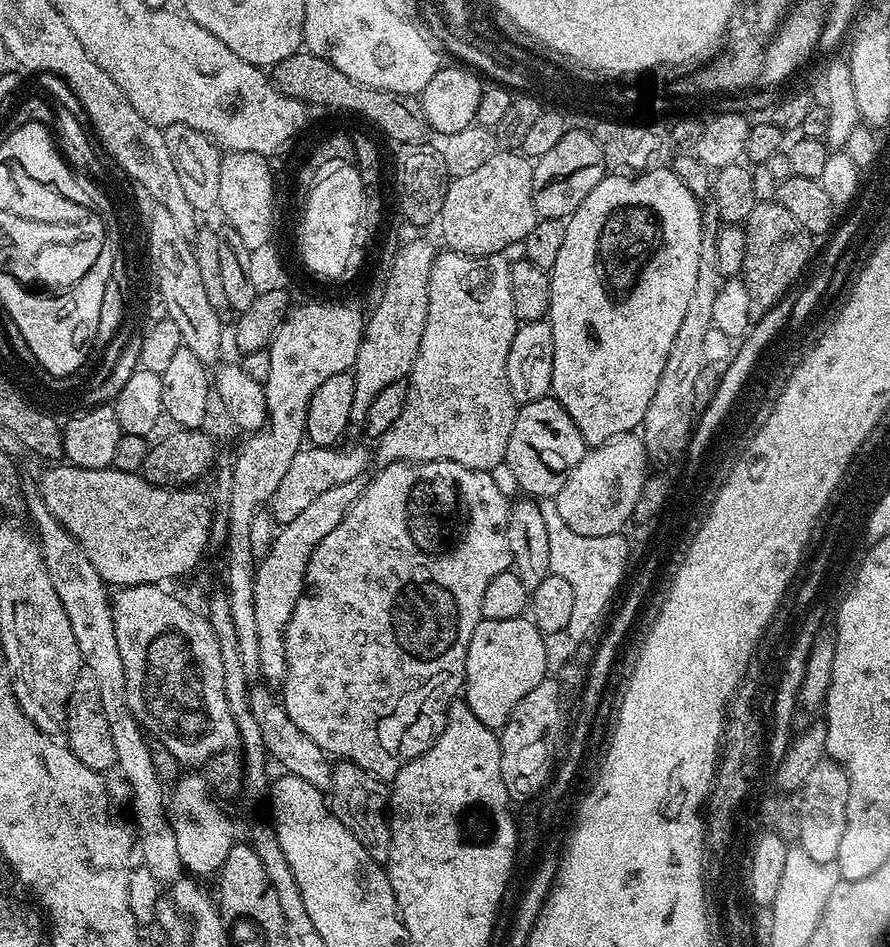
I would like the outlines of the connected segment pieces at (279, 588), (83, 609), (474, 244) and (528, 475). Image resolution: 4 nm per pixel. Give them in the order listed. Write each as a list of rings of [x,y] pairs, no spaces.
[[[363,479],[351,480],[345,484],[330,486],[320,497],[314,498],[294,522],[283,525],[273,535],[272,545],[268,553],[259,557],[254,578],[254,619],[258,622],[258,666],[263,683],[268,686],[280,686],[286,678],[288,663],[286,662],[286,646],[289,641],[284,637],[288,632],[288,623],[293,623],[302,597],[306,592],[308,563],[314,550],[346,518],[350,506],[360,497],[364,489]]]
[[[25,487],[23,493],[26,516],[32,519],[31,527],[46,562],[50,582],[54,582],[54,590],[58,590],[58,602],[62,602],[62,610],[66,610],[66,618],[70,618],[70,630],[74,630],[74,642],[78,642],[83,667],[88,668],[98,681],[98,694],[102,694],[102,714],[106,714],[110,738],[114,738],[116,768],[125,781],[129,778],[159,778],[150,758],[149,737],[132,717],[130,710],[126,694],[126,669],[122,666],[122,654],[118,654],[118,638],[114,638],[109,585],[105,584],[98,570],[94,570],[94,562],[90,562],[86,550],[82,550],[66,526],[62,526],[62,522],[50,514],[39,487]]]
[[[497,150],[471,174],[462,174],[449,183],[438,229],[453,252],[471,256],[499,256],[510,242],[518,242],[534,230],[537,214],[532,197],[532,166],[529,157],[516,150]]]
[[[549,394],[517,407],[516,421],[510,430],[510,442],[506,442],[504,463],[508,464],[510,471],[514,473],[516,488],[524,491],[521,493],[532,498],[554,498],[560,493],[562,486],[566,486],[566,478],[570,478],[574,466],[582,462],[585,451],[584,435],[578,430],[578,426],[574,426],[574,418],[570,418],[570,414],[566,414],[566,410],[558,403],[556,397]]]

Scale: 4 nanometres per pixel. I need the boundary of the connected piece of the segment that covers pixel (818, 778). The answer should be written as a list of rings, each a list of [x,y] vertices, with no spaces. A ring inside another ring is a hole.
[[[825,758],[814,766],[802,789],[802,830],[798,847],[814,862],[835,861],[838,846],[842,846],[842,834],[846,834],[846,806],[850,798],[850,782],[846,770],[835,760]]]

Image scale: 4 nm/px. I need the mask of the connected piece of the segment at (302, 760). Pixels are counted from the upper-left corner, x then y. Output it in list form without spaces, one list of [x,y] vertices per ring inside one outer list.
[[[256,686],[249,693],[250,711],[262,730],[262,741],[265,742],[265,750],[273,761],[280,763],[285,773],[289,776],[302,778],[302,782],[310,782],[310,786],[321,790],[331,789],[332,786],[332,764],[327,752],[322,751],[294,722],[290,722],[290,714],[286,714],[284,701],[279,695],[276,696],[271,687]]]

